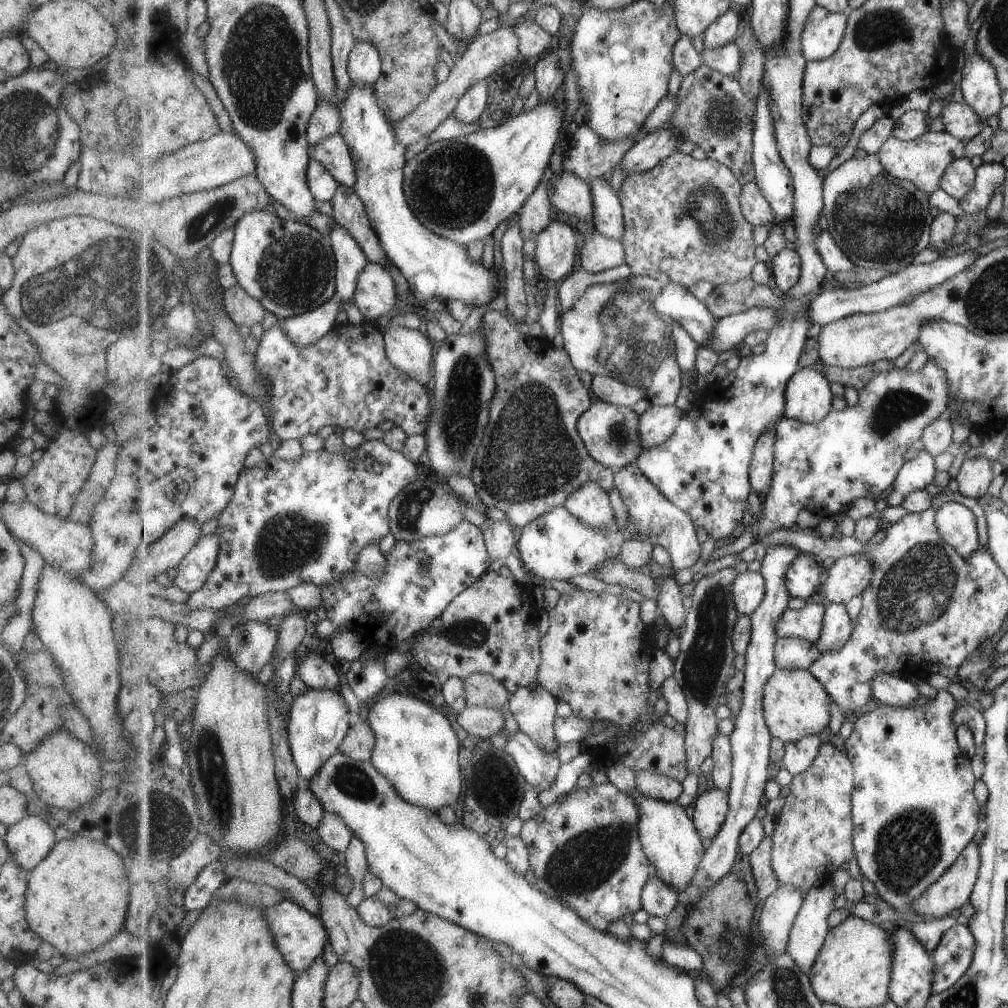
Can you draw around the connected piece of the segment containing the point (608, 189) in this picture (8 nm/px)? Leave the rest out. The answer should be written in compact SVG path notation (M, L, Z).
M599 177L592 182L594 222L597 232L612 239L623 238L625 232L624 208L613 186Z

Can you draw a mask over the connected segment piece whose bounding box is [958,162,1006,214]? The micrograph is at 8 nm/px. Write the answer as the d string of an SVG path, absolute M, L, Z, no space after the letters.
M1001 162L981 163L974 174L972 187L958 200L964 213L976 214L987 206L993 190L1001 188L1006 168Z

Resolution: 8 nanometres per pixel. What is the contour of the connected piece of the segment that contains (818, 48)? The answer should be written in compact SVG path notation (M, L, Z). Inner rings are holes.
M817 5L808 16L802 49L808 61L820 61L838 51L848 25L847 13L834 13Z

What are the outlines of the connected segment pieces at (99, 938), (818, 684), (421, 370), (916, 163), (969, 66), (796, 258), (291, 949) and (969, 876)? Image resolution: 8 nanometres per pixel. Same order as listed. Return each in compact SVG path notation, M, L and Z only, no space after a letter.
M72 834L72 837L55 841L51 850L39 864L26 872L24 917L29 928L42 941L48 942L63 956L75 956L99 948L115 934L123 933L128 901L129 882L122 856L104 842Z
M777 669L771 676L764 688L764 711L767 724L770 725L772 735L784 743L795 742L809 735L823 735L828 732L831 722L830 693L827 692L823 683L811 672L811 669Z
M398 325L389 327L384 330L384 341L390 361L400 371L425 386L432 383L433 346L423 327L419 330Z
M929 130L918 139L910 141L902 141L891 136L876 155L887 172L896 179L911 181L927 194L933 194L935 190L942 188L942 176L947 166L955 159L963 158L963 146L966 143L959 138L948 137L944 131Z
M976 51L963 63L959 90L962 102L974 109L982 121L1002 108L995 69Z
M785 248L775 256L772 263L775 283L784 294L787 294L802 278L802 256L796 248Z
M291 899L263 908L266 919L270 922L271 930L277 940L286 961L299 974L305 972L325 952L325 944L330 943L330 933L322 919L309 909Z
M971 841L942 878L915 899L910 907L916 914L923 916L924 920L929 920L931 916L942 919L951 910L959 909L970 898L980 866L978 845Z

